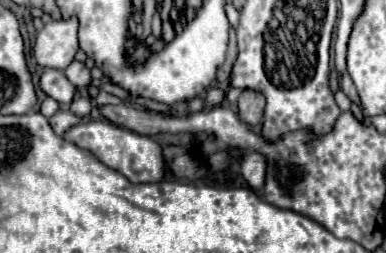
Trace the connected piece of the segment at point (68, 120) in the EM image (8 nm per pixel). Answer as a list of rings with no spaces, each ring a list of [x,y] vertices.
[[[59,109],[51,119],[49,119],[49,125],[53,127],[53,131],[57,133],[57,135],[65,135],[65,131],[67,129],[71,129],[73,125],[77,125],[81,121],[81,117],[77,117],[77,115],[73,115],[71,111],[63,111],[63,109]]]

